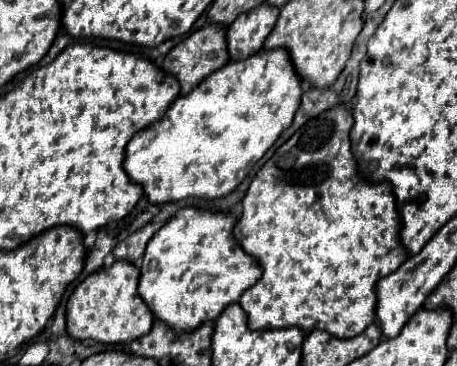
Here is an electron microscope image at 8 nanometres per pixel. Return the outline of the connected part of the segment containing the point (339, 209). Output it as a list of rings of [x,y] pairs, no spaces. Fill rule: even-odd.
[[[333,106],[333,110],[325,110],[325,114],[319,114],[317,118],[311,118],[305,126],[301,126],[283,146],[275,150],[275,154],[261,166],[261,170],[255,174],[253,182],[249,184],[249,190],[243,198],[243,214],[241,220],[235,226],[235,238],[237,242],[245,248],[247,254],[257,258],[263,268],[263,276],[259,282],[255,282],[245,294],[241,296],[239,304],[249,316],[249,328],[251,330],[273,330],[273,328],[303,328],[303,330],[327,330],[329,334],[337,338],[353,338],[361,334],[371,322],[375,322],[375,304],[377,304],[377,282],[379,278],[395,272],[405,260],[407,260],[407,250],[401,244],[399,232],[401,232],[401,218],[395,206],[395,194],[389,182],[379,182],[373,184],[365,180],[365,176],[359,172],[357,160],[351,152],[351,138],[349,132],[353,128],[353,114],[349,106]]]

